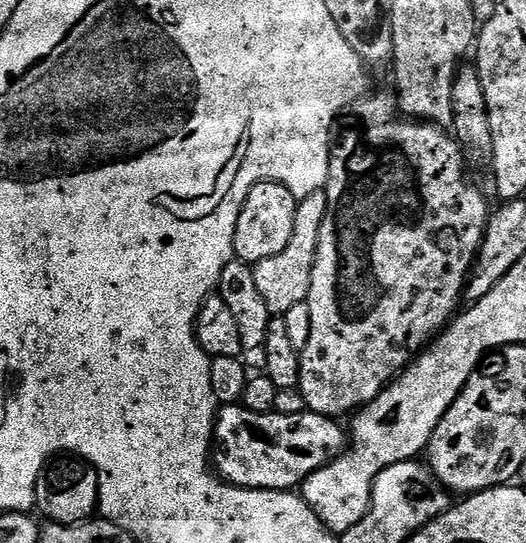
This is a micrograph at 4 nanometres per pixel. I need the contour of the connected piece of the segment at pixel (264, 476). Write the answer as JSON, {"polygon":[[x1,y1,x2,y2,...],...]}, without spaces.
{"polygon":[[243,404,225,405,217,412,214,434,214,469,219,476,231,485,243,489,283,489,295,490,303,486,311,473,325,469,335,457,346,448,346,433,340,430,339,420,323,417,317,413,255,413,245,409]]}

